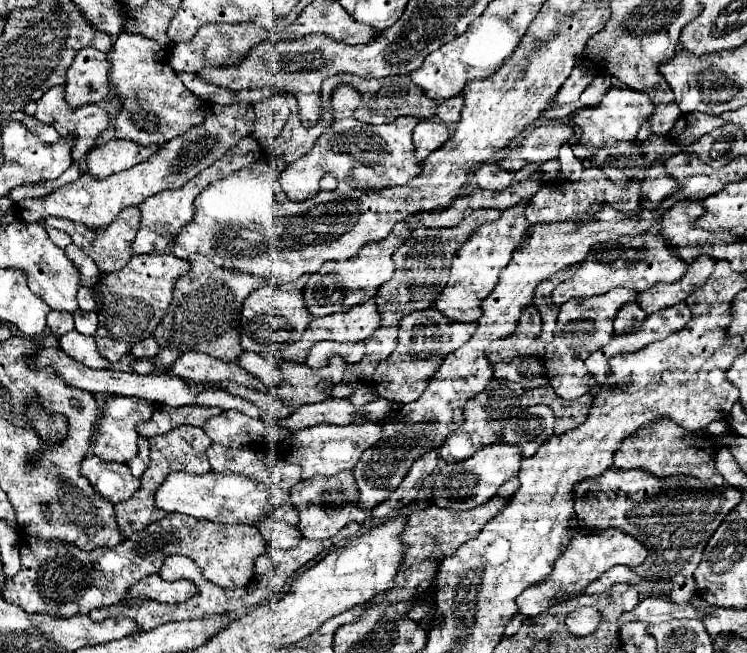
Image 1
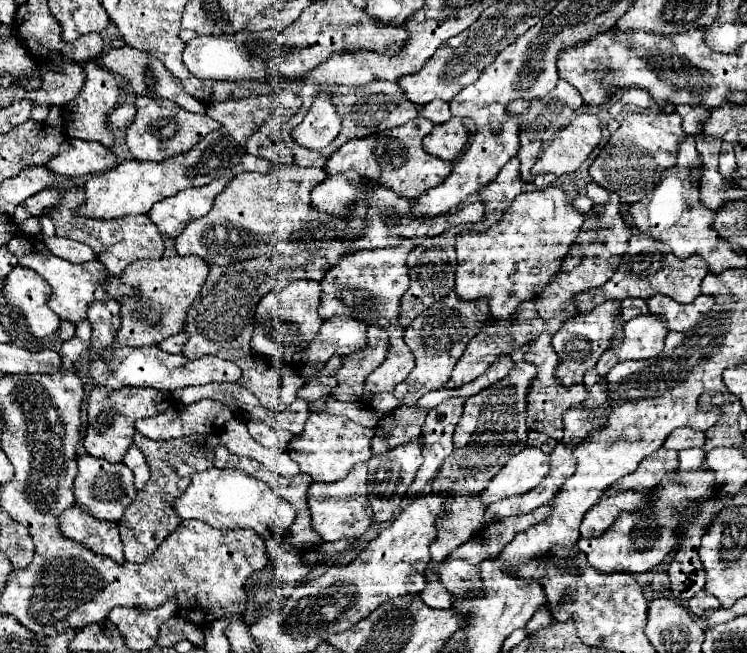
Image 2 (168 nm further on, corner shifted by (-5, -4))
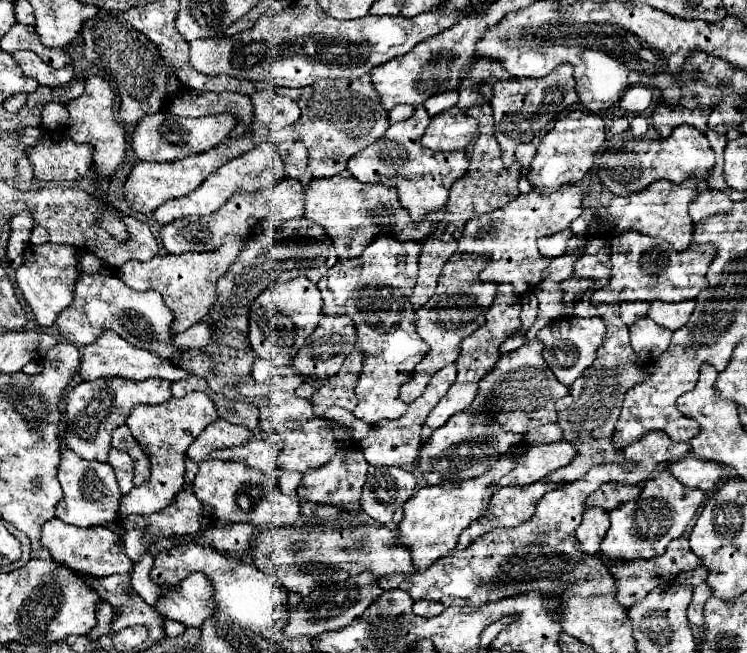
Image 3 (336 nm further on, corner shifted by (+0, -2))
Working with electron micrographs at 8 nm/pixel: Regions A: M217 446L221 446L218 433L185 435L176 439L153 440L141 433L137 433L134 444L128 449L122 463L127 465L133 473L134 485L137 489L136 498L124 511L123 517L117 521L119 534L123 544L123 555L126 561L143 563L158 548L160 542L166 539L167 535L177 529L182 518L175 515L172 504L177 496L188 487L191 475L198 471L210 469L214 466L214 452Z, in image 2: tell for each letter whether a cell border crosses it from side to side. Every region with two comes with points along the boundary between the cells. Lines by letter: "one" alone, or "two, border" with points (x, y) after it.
A: two, border (134, 444), (140, 448), (149, 468), (149, 476), (144, 486), (137, 490)

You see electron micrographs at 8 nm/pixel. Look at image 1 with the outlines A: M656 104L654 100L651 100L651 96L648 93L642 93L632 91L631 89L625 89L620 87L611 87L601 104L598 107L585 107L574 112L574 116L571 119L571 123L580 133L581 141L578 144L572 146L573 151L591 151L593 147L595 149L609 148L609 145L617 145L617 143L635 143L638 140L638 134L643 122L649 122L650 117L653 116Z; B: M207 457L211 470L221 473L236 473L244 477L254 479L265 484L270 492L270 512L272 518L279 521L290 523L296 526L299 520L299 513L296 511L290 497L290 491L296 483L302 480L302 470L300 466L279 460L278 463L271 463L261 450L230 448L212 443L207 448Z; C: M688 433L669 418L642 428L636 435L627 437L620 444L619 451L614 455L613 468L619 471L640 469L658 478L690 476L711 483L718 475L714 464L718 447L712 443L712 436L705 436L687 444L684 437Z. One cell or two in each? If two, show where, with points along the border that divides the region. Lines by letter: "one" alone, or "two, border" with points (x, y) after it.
A: one
B: one
C: one

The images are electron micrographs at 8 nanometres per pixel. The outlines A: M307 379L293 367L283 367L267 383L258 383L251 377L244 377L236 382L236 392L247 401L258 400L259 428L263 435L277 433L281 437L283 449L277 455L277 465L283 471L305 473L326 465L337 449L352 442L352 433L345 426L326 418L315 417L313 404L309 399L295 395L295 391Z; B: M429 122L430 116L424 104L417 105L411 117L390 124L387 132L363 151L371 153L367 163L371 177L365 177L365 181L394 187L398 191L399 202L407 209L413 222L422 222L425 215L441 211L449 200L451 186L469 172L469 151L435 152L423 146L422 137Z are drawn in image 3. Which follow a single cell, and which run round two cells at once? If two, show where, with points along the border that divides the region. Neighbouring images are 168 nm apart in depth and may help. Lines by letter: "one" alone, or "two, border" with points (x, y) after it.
A: one
B: one

